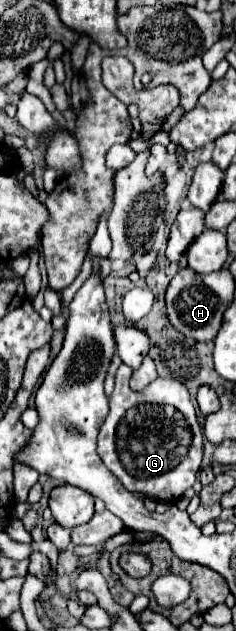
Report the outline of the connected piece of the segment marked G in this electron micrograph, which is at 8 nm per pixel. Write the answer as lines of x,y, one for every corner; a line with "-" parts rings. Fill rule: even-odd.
120,364
116,372
110,412
98,434
98,456
126,490
148,492
160,502
174,502
196,480
204,434
196,422
196,410
184,384
156,378
144,390
134,392
128,386
132,372
126,364

